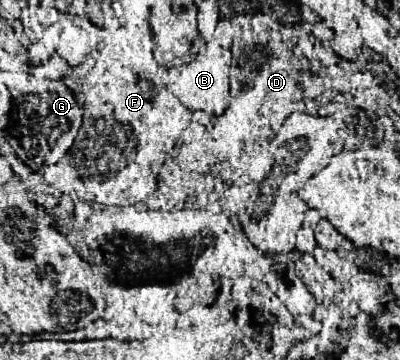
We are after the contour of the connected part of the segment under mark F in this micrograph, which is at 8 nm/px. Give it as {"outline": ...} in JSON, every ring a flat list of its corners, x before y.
{"outline":[[66,17,74,25,80,25,88,33,88,55,84,63,72,67,72,77,84,95,82,125,78,127,72,147,64,153,60,163,72,167,74,177,74,201,132,207,144,201,156,189,156,175,164,161,164,153,174,145,182,129,190,123,190,109,182,105,164,85,164,71,154,63,150,49,142,43,142,31,136,25,98,27,84,17]]}

